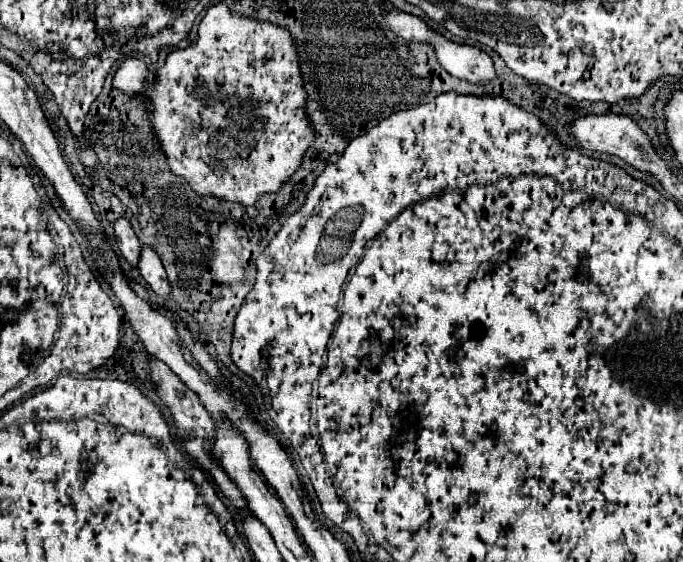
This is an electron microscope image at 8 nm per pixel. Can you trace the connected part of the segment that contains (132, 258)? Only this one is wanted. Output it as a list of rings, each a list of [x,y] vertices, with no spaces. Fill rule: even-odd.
[[[117,219],[117,223],[115,223],[115,239],[117,239],[119,253],[127,259],[129,265],[137,267],[139,255],[141,255],[141,243],[139,243],[137,235],[133,233],[133,227],[129,225],[127,219]]]

